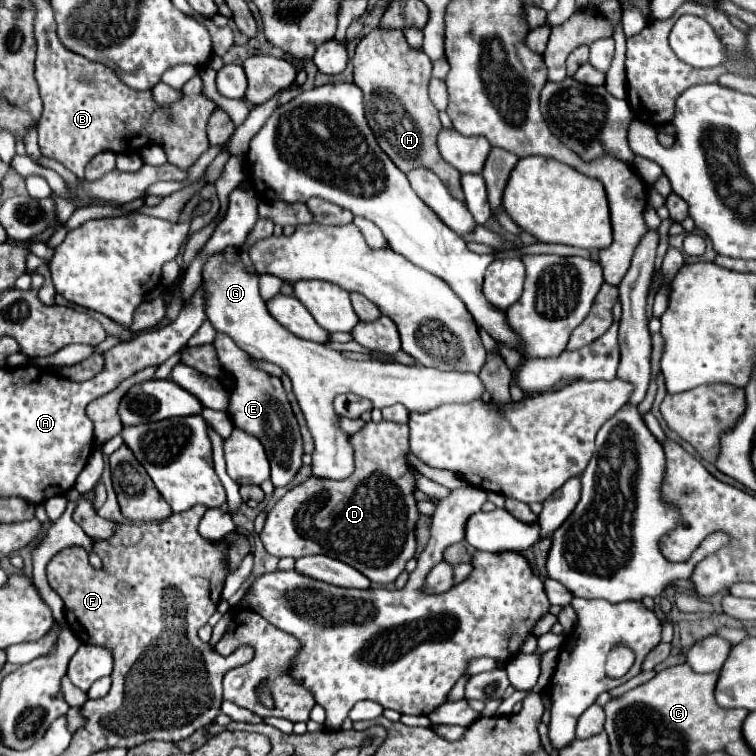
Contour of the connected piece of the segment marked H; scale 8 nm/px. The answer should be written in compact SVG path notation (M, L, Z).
M378 28L372 30L366 38L360 40L360 44L356 46L356 54L352 58L354 64L354 84L362 90L364 94L364 108L366 108L366 118L368 118L368 126L372 128L372 132L376 134L378 146L388 154L388 158L402 170L414 170L416 166L424 166L428 170L432 170L436 176L442 178L444 186L448 188L448 192L462 200L462 188L460 188L460 172L450 166L448 162L444 162L444 158L438 152L436 146L436 134L440 132L442 124L438 120L438 110L436 106L430 102L428 98L428 80L432 78L432 62L430 58L424 54L424 50L414 50L406 38L404 32L400 30L388 30L388 32L380 32Z

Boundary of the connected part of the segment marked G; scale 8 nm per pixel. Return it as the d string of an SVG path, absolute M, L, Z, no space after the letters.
M214 254L204 266L204 282L208 290L208 320L214 324L218 332L228 334L244 352L250 356L278 364L292 380L294 394L298 404L306 416L308 428L314 436L314 458L312 472L322 478L342 480L352 474L354 458L352 446L348 444L349 435L344 434L338 424L338 415L332 406L336 394L351 392L367 398L373 408L382 409L387 406L404 404L410 412L428 412L442 404L468 404L476 398L484 396L484 382L480 382L478 374L458 372L458 370L438 370L426 366L402 366L392 362L378 360L348 360L340 352L326 348L324 344L316 344L310 340L302 340L280 326L266 310L264 298L258 292L258 276L250 274L244 264L238 260L236 264L226 264L220 254Z

